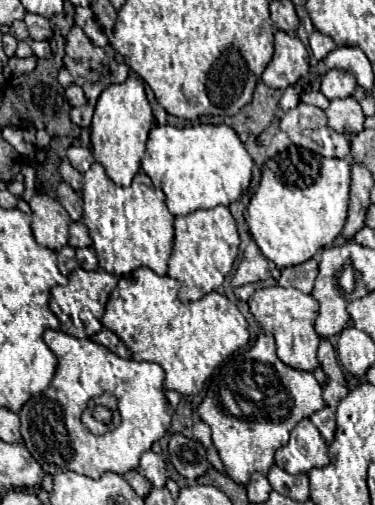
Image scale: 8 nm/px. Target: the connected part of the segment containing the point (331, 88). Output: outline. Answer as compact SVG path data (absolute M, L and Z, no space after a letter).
M328 70L322 76L320 90L322 90L322 94L328 100L352 96L354 88L356 88L356 78L350 72L344 72L344 70Z

